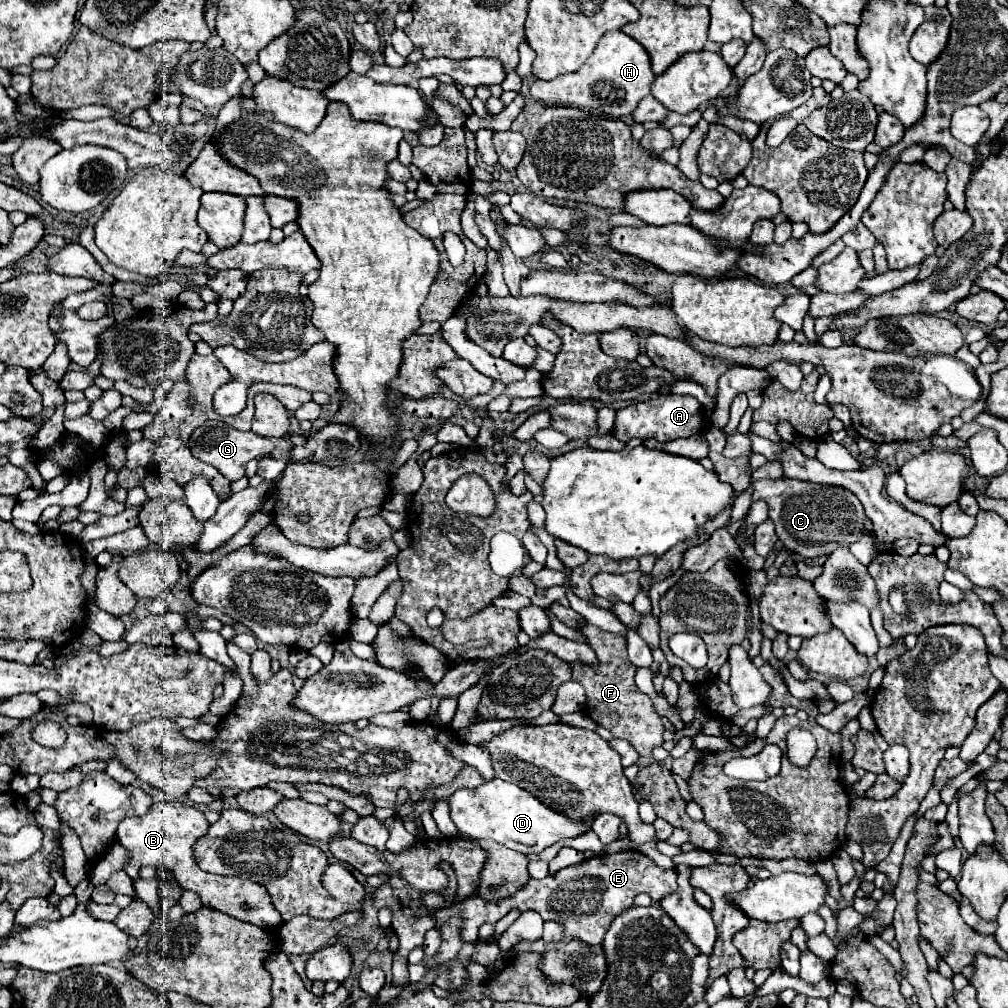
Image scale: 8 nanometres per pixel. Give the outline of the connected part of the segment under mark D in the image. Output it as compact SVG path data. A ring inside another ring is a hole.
M493 779L483 783L477 789L457 789L449 797L449 811L451 821L455 823L457 831L471 837L471 839L491 839L509 849L515 849L523 855L541 853L545 847L585 833L591 827L591 819L587 821L571 821L547 805L543 805L537 797L523 791L521 787L507 783L503 779Z

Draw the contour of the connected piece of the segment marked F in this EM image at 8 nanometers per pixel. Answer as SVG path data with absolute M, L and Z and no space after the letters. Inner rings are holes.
M591 623L579 629L582 635L587 637L591 649L597 653L599 667L589 667L589 665L573 665L573 679L579 681L585 691L587 691L587 713L593 721L597 721L601 727L609 729L613 737L621 737L629 741L639 755L651 755L655 747L663 745L663 721L653 709L653 703L647 695L643 695L633 677L635 677L635 667L631 665L627 657L627 645L625 639L613 633L607 633Z

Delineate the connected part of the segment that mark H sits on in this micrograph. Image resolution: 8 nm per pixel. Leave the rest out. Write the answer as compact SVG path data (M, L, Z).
M609 31L599 39L591 57L577 71L559 75L551 81L535 79L529 87L529 97L543 105L567 105L593 111L607 119L619 119L631 115L639 101L651 93L653 79L655 73L651 71L649 53L623 31Z

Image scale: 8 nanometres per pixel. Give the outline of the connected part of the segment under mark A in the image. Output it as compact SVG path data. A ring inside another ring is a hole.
M667 395L661 399L651 399L651 401L643 401L643 403L635 403L629 405L625 409L617 411L615 417L615 427L613 427L613 435L619 441L631 441L633 437L637 439L657 439L661 443L665 441L673 441L677 437L691 437L695 433L699 433L703 429L705 421L701 417L701 403L691 397L691 395Z

